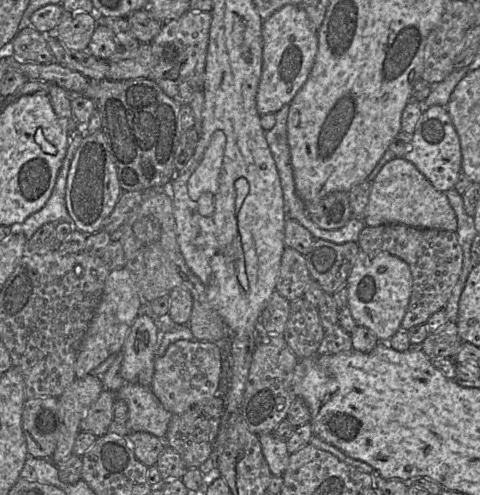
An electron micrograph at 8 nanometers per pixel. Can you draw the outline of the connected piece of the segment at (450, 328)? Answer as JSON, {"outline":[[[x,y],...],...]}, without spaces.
{"outline":[[[449,321],[436,333],[429,334],[419,347],[429,359],[453,358],[462,342],[456,323]]]}

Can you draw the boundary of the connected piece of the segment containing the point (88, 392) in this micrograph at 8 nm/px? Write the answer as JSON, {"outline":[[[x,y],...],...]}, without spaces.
{"outline":[[[88,374],[82,378],[75,378],[58,397],[62,414],[61,433],[50,458],[56,466],[73,454],[74,443],[80,432],[80,422],[104,390],[100,377]]]}

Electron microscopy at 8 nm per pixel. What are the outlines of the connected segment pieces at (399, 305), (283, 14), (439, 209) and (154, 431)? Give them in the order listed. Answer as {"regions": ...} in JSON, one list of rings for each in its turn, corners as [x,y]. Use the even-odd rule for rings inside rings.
{"regions":[[[[360,249],[347,279],[348,304],[358,326],[370,329],[381,342],[386,342],[401,328],[412,289],[408,264],[387,252],[367,253]]],[[[288,4],[264,20],[262,75],[257,91],[257,110],[260,115],[275,114],[284,105],[289,105],[306,83],[318,52],[318,34],[301,5]]],[[[402,157],[387,162],[372,182],[365,211],[365,224],[403,224],[419,229],[455,232],[458,223],[446,194],[435,189],[414,164]]],[[[125,382],[115,393],[128,407],[129,432],[146,432],[164,440],[173,414],[168,412],[149,386]]]]}

